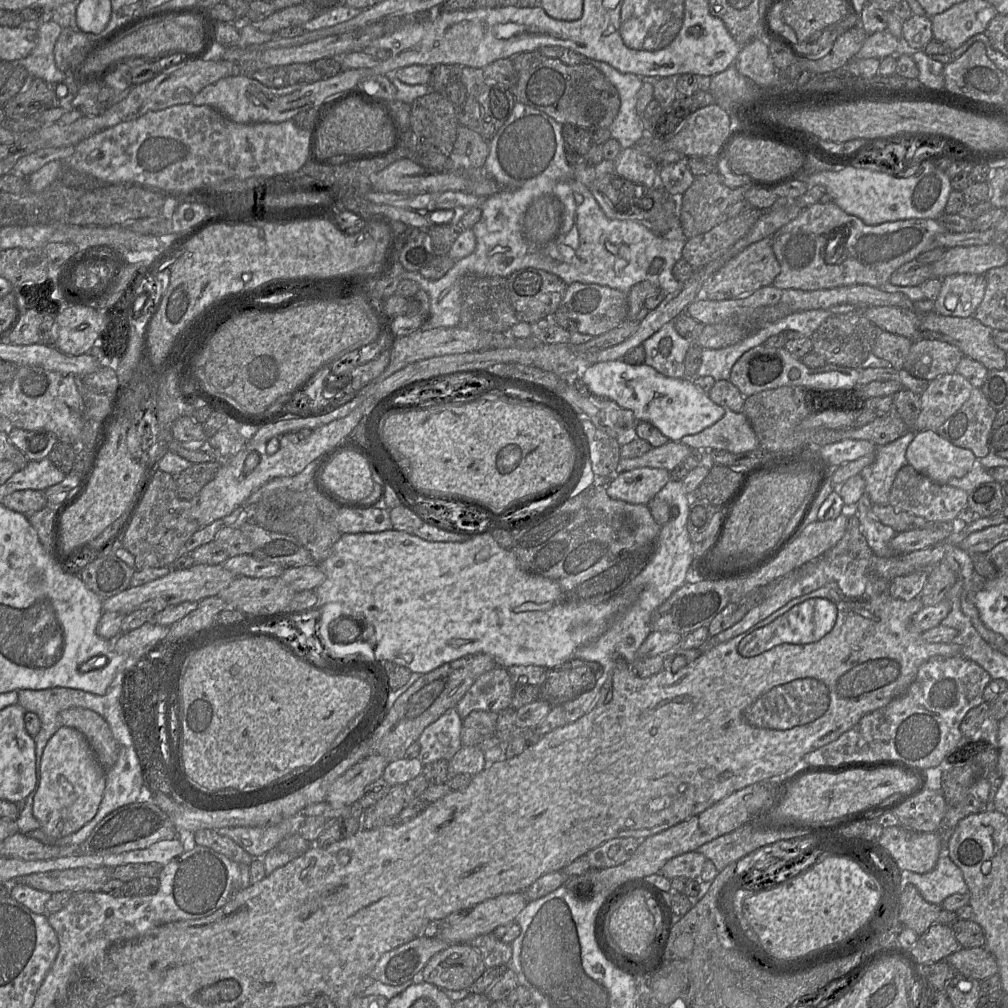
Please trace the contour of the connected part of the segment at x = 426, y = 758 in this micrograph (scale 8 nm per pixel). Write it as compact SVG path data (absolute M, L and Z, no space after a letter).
M455 708L426 727L417 740L420 762L426 765L437 760L450 760L463 745L461 729L462 719Z

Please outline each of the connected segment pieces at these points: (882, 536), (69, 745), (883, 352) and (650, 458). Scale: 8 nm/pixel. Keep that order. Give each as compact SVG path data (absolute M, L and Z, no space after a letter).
M865 492L855 507L850 510L854 510L854 512L857 513L860 531L875 555L879 557L891 557L896 555L890 548L890 541L897 532L878 520L872 512L872 505L872 502Z
M61 726L49 739L40 763L33 815L53 841L80 830L96 815L103 799L106 770L98 762L87 738L75 728Z
M880 331L873 343L872 354L887 361L893 368L903 369L911 345L911 339Z
M668 441L662 446L652 447L645 454L634 458L620 458L616 472L621 473L635 468L650 467L672 471L692 452L692 448L680 442Z

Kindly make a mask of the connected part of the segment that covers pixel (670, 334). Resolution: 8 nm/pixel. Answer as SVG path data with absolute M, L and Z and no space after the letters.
M674 320L664 324L656 333L646 339L642 346L645 351L644 364L666 377L687 378L685 377L684 358L691 342L678 334L674 326Z

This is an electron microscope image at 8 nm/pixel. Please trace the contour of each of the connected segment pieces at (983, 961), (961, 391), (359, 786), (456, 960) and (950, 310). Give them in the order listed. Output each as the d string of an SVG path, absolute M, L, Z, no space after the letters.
M986 947L959 948L946 959L956 974L983 980L998 973L998 964Z
M956 372L942 375L930 381L927 389L920 395L918 431L935 431L967 401L971 395L972 389L973 386L970 382Z
M370 755L358 762L335 780L326 802L331 805L355 805L365 788L383 776L391 761L381 755Z
M469 944L449 945L431 957L421 972L421 981L440 989L468 989L486 967L477 949Z
M953 274L941 280L933 311L949 317L972 317L983 300L986 279L982 274Z

